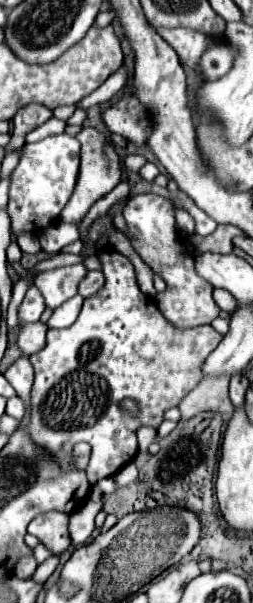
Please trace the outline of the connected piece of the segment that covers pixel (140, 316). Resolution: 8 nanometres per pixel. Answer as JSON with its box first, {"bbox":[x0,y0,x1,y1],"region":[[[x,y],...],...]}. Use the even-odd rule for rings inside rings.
{"bbox":[30,251,222,483],"region":[[[100,251],[102,273],[106,283],[102,291],[94,293],[90,299],[84,299],[80,317],[72,327],[66,329],[48,329],[46,347],[30,355],[34,367],[34,387],[32,387],[32,419],[30,419],[30,437],[34,443],[58,455],[58,459],[68,461],[74,441],[86,441],[92,447],[87,477],[90,483],[96,483],[102,477],[116,475],[124,465],[128,465],[138,453],[136,429],[140,425],[158,427],[166,409],[176,407],[180,399],[190,393],[200,381],[200,367],[204,359],[218,347],[222,335],[218,335],[212,325],[194,327],[188,331],[174,329],[156,305],[150,305],[150,299],[138,289],[134,277],[134,265],[130,259],[118,251]],[[126,397],[132,397],[140,405],[140,413],[132,419],[126,413],[118,413],[118,403]]]}

